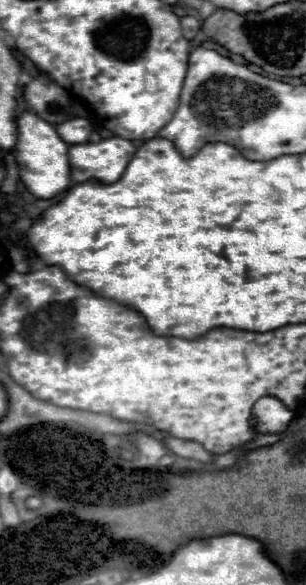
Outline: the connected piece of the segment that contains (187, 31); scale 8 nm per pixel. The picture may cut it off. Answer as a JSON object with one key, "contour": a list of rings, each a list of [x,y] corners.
{"contour":[[[195,16],[181,18],[181,24],[183,24],[183,36],[187,36],[187,40],[193,40],[195,34],[199,32],[199,28],[201,28],[201,22]]]}

